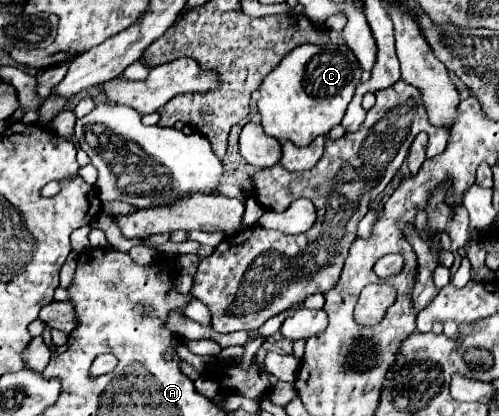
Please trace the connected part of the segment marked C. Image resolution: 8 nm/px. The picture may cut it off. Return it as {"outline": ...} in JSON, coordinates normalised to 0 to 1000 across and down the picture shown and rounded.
{"outline":[[[663,96],[651,111],[607,106],[591,115],[531,183],[519,212],[523,236],[515,260],[531,322],[559,341],[583,337],[591,351],[615,351],[627,332],[659,322],[663,308],[683,298],[723,197],[723,173],[723,154],[715,154],[715,139],[691,115],[687,96]]]}

